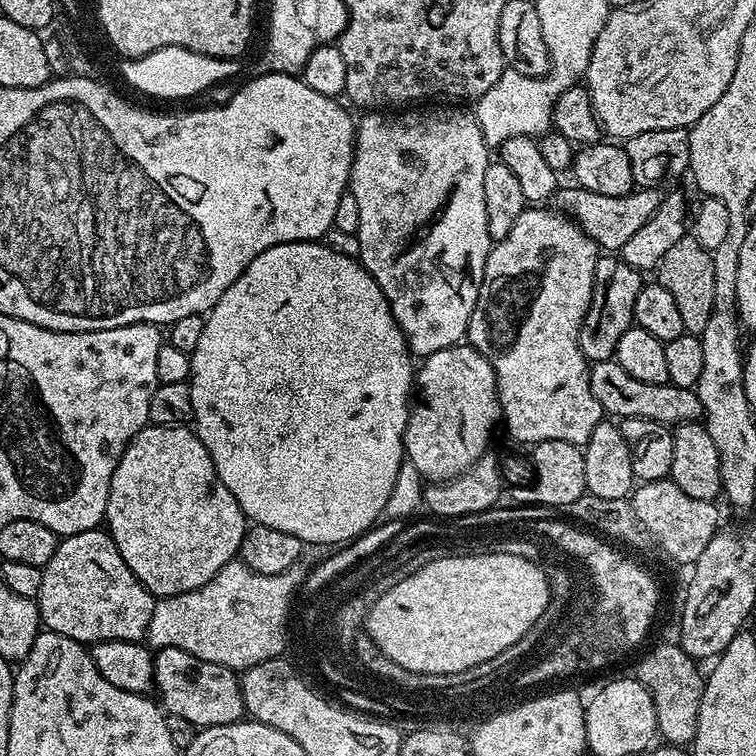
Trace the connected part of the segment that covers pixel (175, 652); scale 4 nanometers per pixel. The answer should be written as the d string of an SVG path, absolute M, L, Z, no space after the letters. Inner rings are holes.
M161 648L155 653L152 665L154 666L154 688L158 695L159 703L162 705L168 716L177 716L178 718L187 718L190 722L194 722L196 729L209 728L210 726L226 726L233 724L239 720L245 719L244 699L242 698L242 690L240 689L240 676L235 671L221 664L211 664L202 658L194 658L194 654L186 654L186 650L178 650L177 648Z

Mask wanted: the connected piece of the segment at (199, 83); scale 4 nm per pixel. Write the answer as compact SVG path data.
M162 47L148 55L133 58L131 64L123 65L118 72L121 78L123 76L132 87L144 94L156 98L188 98L236 75L240 70L240 63L236 58L202 55L184 47Z

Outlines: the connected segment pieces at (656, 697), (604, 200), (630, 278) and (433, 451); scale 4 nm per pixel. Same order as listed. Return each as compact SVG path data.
M679 643L660 644L657 648L652 648L640 660L634 672L635 679L640 681L640 685L650 694L650 698L654 702L654 710L656 711L656 731L661 741L677 746L691 745L692 740L696 736L698 730L698 710L702 702L702 690L704 689L705 677L700 676L701 665L693 660L690 654L686 654L686 650L682 650Z
M579 186L572 188L561 187L554 197L557 209L563 211L565 216L572 217L576 225L595 242L600 250L619 250L650 222L654 210L658 210L662 196L657 189L640 188L622 194L618 198L610 198L610 194L594 194L590 190Z
M597 255L594 266L594 290L590 306L586 310L586 318L582 322L582 330L578 334L582 354L589 362L613 359L622 334L626 334L626 330L633 327L634 301L642 287L640 276L641 273L620 259L619 255Z
M467 342L425 356L421 364L424 365L419 365L414 376L414 403L404 431L404 454L407 463L414 465L425 481L443 482L473 468L489 451L492 431L502 420L496 375L487 358Z

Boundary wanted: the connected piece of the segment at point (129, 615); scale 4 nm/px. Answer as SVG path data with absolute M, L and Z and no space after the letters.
M92 528L89 532L63 537L54 550L54 558L44 565L41 576L38 607L40 623L47 631L57 632L85 646L107 640L143 641L147 637L157 597L148 592L138 578L134 578L130 566L122 562L122 554L118 554L118 546L114 546L107 531Z

